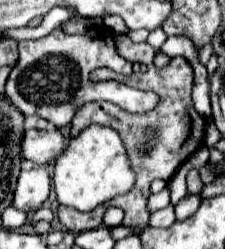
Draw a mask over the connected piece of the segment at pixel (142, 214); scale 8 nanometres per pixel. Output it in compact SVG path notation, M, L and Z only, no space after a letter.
M127 34L117 35L115 42L116 50L120 56L132 63L139 62L148 65L148 71L146 73L134 73L134 75L126 77L126 75L118 75L110 69L96 69L96 71L92 71L90 79L92 81L114 79L114 81L122 81L122 83L126 83L130 87L136 87L136 89L156 91L162 97L162 105L158 105L158 109L154 109L146 115L132 115L128 111L122 111L118 105L112 105L112 103L106 103L106 101L94 101L94 103L88 103L88 105L78 109L78 113L72 119L72 129L70 131L82 131L92 123L116 129L120 133L124 145L126 145L126 151L128 151L130 159L132 159L132 165L134 165L134 171L136 171L136 185L134 185L134 189L130 189L130 193L124 193L122 197L110 199L106 205L100 205L92 213L78 213L76 209L60 207L58 209L58 219L72 233L98 229L98 227L92 227L92 225L102 225L102 215L108 207L124 209L124 221L122 221L124 227L148 225L150 211L148 211L146 203L148 203L148 197L150 197L150 183L154 179L168 181L170 177L174 177L174 173L182 165L182 161L186 161L186 157L190 157L198 149L198 145L202 141L202 135L204 135L204 127L206 127L204 117L200 117L196 113L194 105L192 105L192 97L190 97L192 89L178 89L178 85L192 85L192 79L194 79L192 67L184 57L174 57L168 67L156 69L154 63L152 63L154 53L152 53L152 47L148 43L134 43L134 41L130 41Z

